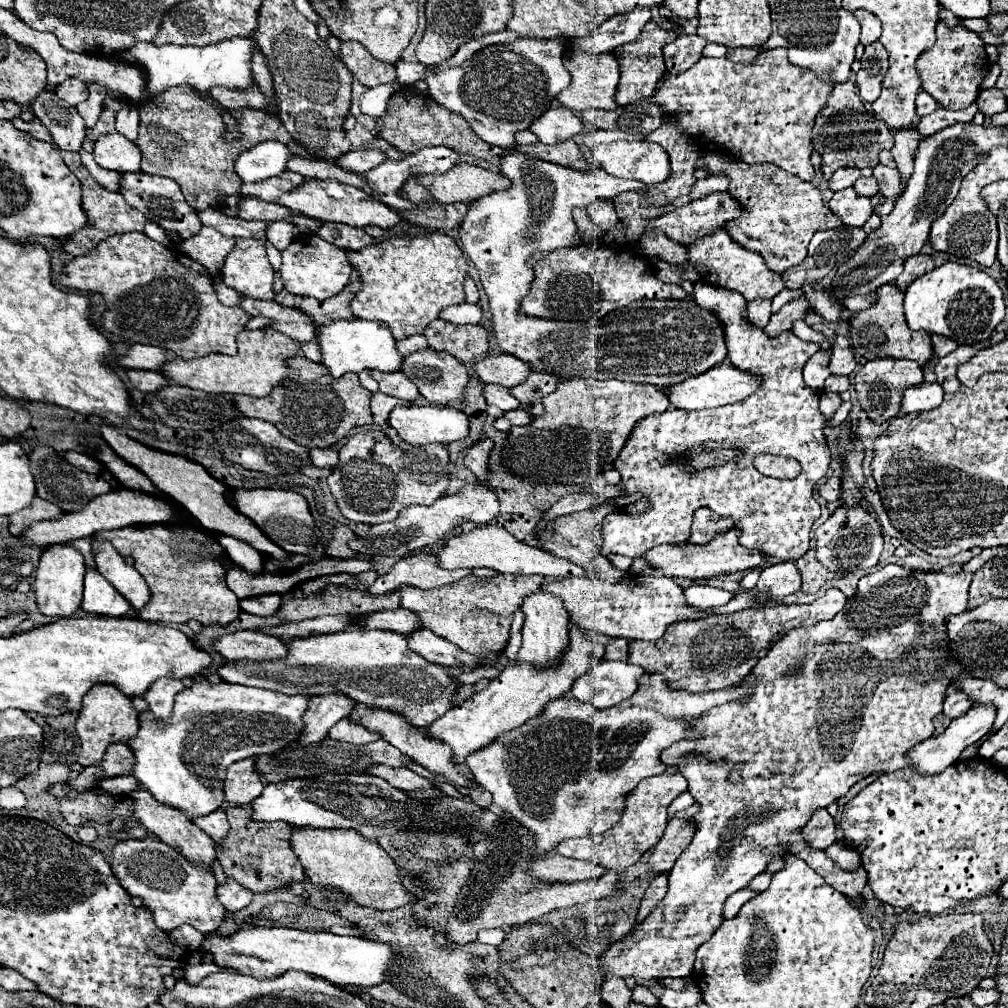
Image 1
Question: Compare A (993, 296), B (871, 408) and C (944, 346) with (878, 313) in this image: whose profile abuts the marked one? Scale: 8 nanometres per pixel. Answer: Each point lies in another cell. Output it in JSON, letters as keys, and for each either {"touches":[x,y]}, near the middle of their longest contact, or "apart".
{"A":{"touches":[906,320]},"B":{"touches":[898,359]},"C":{"touches":[932,345]}}

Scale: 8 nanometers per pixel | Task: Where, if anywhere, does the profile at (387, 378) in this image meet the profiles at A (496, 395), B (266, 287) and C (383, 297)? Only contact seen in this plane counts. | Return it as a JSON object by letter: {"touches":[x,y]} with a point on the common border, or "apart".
{"A":"apart","B":"apart","C":"apart"}

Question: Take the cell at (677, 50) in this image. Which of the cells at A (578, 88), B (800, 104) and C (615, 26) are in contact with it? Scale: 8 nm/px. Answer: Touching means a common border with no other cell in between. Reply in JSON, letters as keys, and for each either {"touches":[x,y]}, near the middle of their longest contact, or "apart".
{"A":"apart","B":{"touches":[686,69]},"C":"apart"}

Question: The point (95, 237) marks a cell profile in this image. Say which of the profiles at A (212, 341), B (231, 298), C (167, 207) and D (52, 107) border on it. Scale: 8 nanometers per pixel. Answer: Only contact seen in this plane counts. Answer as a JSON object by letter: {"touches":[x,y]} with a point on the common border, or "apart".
{"A":{"touches":[106,238]},"B":"apart","C":{"touches":[132,206]},"D":{"touches":[70,151]}}

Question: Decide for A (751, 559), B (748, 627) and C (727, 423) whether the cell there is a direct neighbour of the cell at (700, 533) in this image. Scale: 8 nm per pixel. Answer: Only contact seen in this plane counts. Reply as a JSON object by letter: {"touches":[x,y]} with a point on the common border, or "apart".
{"A":{"touches":[711,539]},"B":"apart","C":{"touches":[712,511]}}

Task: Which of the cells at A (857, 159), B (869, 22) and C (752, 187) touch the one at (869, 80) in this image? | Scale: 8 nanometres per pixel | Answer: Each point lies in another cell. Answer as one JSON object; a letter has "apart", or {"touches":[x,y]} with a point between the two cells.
{"A":{"touches":[858,92]},"B":{"touches":[871,43]},"C":"apart"}

